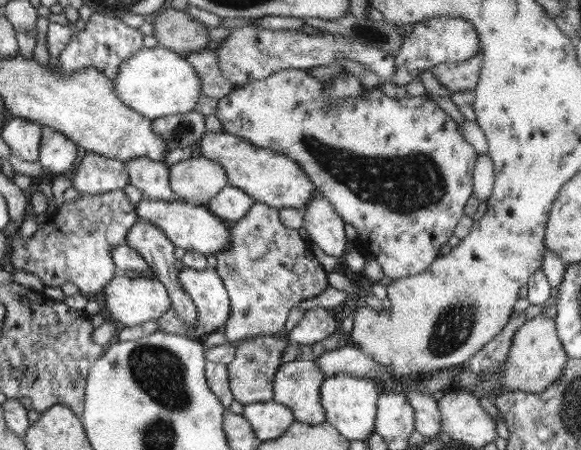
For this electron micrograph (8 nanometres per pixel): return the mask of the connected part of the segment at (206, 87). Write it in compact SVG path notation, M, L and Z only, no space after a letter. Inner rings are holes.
M207 47L198 52L190 53L186 59L200 77L202 94L220 100L235 91L236 86L223 75L217 54L217 49Z

